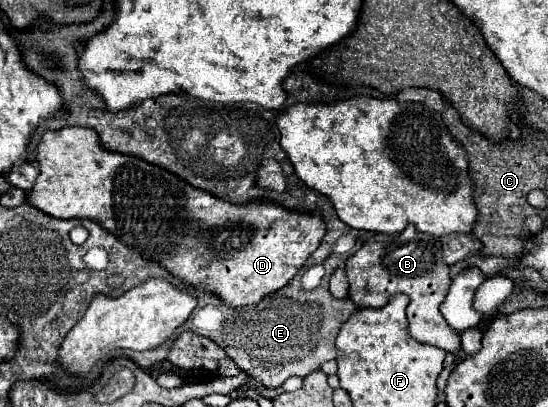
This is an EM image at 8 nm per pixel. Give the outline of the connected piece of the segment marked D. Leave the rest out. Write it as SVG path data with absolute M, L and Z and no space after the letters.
M83 126L45 132L37 146L37 160L39 180L35 182L35 192L27 196L35 208L53 218L95 220L123 244L135 248L145 260L157 262L175 278L211 292L229 308L255 306L263 296L283 288L317 250L327 232L319 212L299 212L269 200L249 200L245 204L225 202L205 190L193 188L165 168L137 156L105 150L95 130Z

